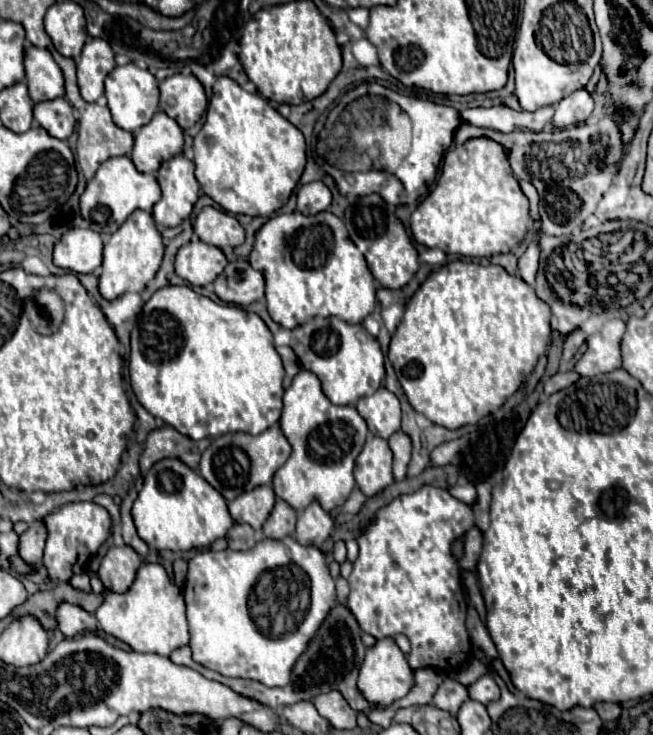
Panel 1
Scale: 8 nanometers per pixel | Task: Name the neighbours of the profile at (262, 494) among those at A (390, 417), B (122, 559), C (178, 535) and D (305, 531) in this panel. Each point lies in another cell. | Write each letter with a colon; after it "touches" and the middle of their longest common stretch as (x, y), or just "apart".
A: apart
B: apart
C: touches (230, 513)
D: apart

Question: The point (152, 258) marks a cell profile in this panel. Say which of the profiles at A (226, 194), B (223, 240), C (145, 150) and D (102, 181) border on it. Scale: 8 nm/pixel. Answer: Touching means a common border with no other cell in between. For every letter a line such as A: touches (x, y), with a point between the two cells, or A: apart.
A: apart
B: apart
C: apart
D: touches (126, 219)

